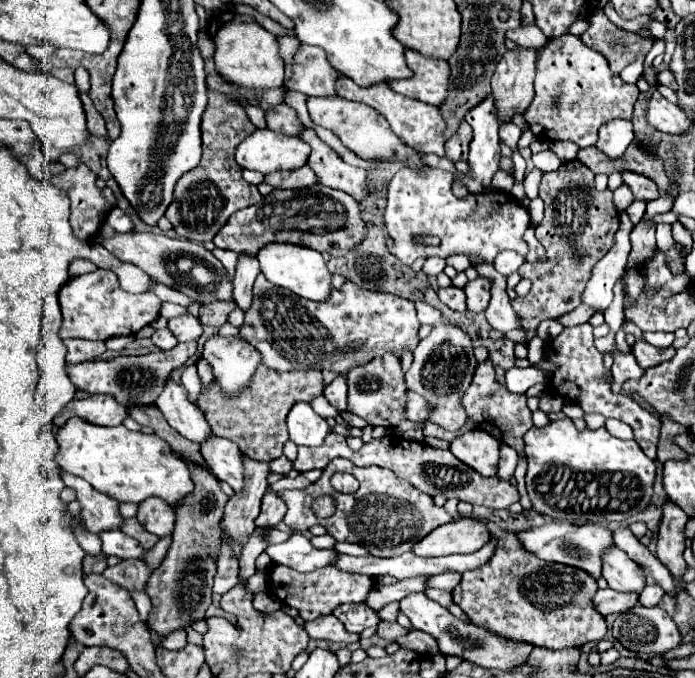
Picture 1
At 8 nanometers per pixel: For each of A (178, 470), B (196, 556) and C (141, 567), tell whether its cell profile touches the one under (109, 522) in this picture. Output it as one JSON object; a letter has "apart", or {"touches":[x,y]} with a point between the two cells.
{"A":{"touches":[90,485]},"B":"apart","C":"apart"}

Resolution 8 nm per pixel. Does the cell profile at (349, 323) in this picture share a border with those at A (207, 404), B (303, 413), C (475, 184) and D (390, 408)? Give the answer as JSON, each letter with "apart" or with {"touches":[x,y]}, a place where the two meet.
{"A":{"touches":[291,370]},"B":"apart","C":"apart","D":{"touches":[372,359]}}

